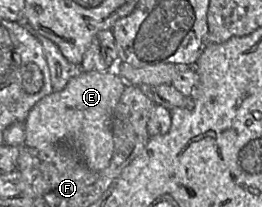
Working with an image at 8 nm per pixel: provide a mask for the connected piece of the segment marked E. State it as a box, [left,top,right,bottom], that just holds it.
[25,71,126,170]

